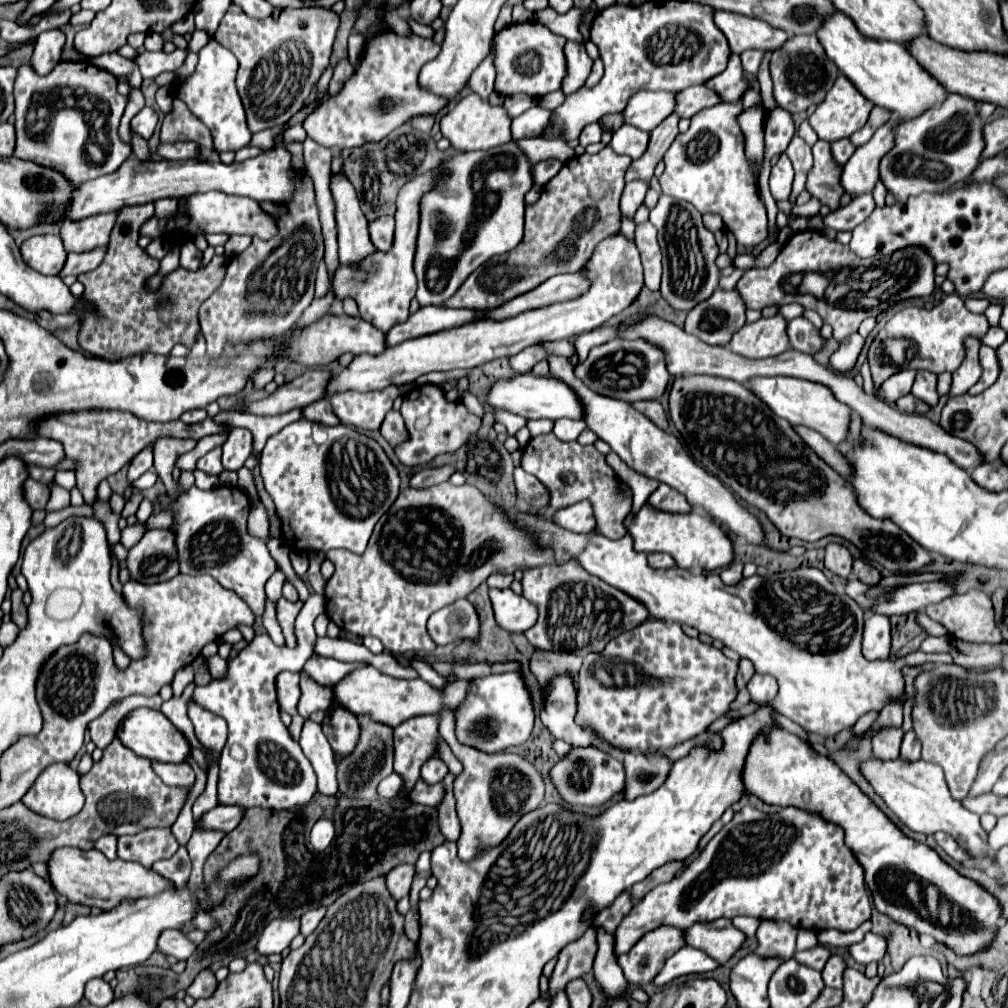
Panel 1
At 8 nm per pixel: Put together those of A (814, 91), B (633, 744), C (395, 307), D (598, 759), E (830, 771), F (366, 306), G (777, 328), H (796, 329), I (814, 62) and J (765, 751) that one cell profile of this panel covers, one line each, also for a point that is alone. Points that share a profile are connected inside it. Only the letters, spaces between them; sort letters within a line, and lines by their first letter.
A I
B
C F
D
E J
G
H

